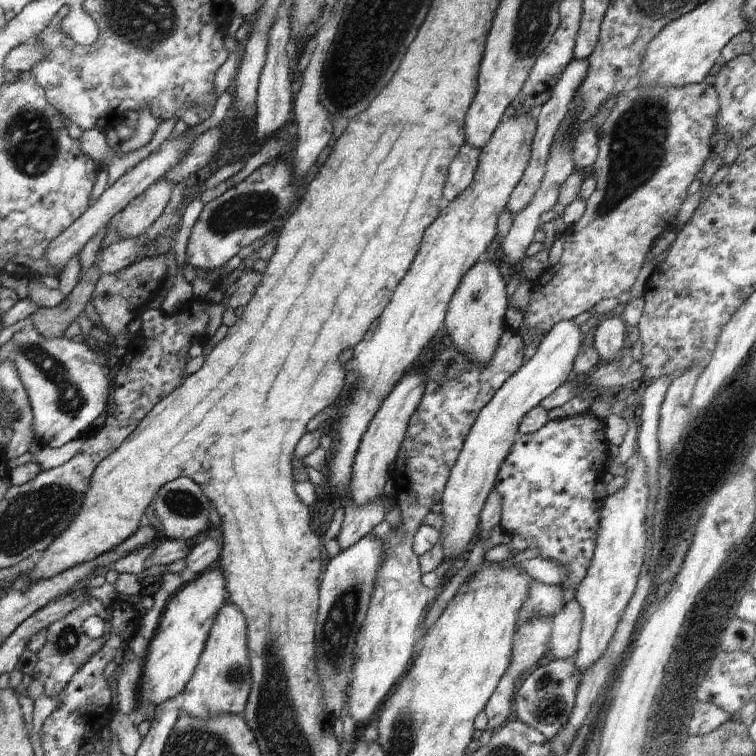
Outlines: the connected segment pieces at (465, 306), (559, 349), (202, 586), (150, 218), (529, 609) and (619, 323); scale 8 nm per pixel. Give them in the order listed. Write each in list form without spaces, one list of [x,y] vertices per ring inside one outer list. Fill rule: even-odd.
[[[478,260],[460,280],[456,292],[448,302],[448,310],[444,326],[451,342],[472,362],[488,364],[498,348],[500,336],[507,328],[504,314],[508,306],[506,297],[506,282],[498,270],[494,260]]]
[[[574,319],[558,322],[542,337],[542,342],[534,356],[496,390],[492,400],[478,414],[464,441],[462,452],[458,455],[454,466],[450,468],[443,496],[439,498],[442,504],[439,541],[442,542],[442,550],[444,550],[443,561],[450,562],[454,566],[440,579],[438,593],[446,586],[454,570],[460,565],[457,558],[467,552],[468,544],[476,530],[480,529],[480,511],[490,492],[494,490],[498,471],[515,443],[514,435],[519,431],[522,418],[573,377],[574,360],[580,354],[582,344],[582,332]]]
[[[203,538],[197,541],[190,550],[190,554],[184,558],[186,568],[197,576],[194,580],[186,582],[167,599],[166,606],[159,618],[158,628],[149,641],[148,650],[146,650],[146,656],[142,662],[138,706],[154,704],[157,707],[167,700],[174,699],[192,678],[200,654],[204,650],[204,644],[208,640],[208,632],[214,624],[214,618],[227,600],[226,582],[224,582],[220,569],[207,571],[210,564],[219,560],[220,552],[222,552],[221,538]]]
[[[161,179],[136,196],[115,220],[118,236],[130,239],[146,234],[146,230],[162,216],[172,190],[173,185]]]
[[[531,579],[528,590],[528,598],[524,600],[519,616],[519,620],[524,622],[530,618],[553,618],[566,604],[564,588],[560,585],[546,585],[539,580]]]
[[[606,316],[594,332],[593,344],[601,363],[619,359],[626,347],[626,325],[622,317]]]

